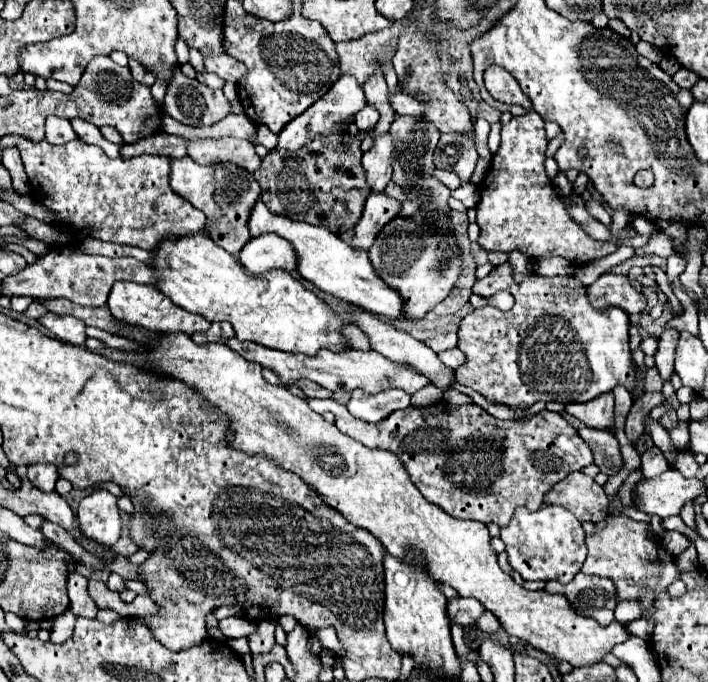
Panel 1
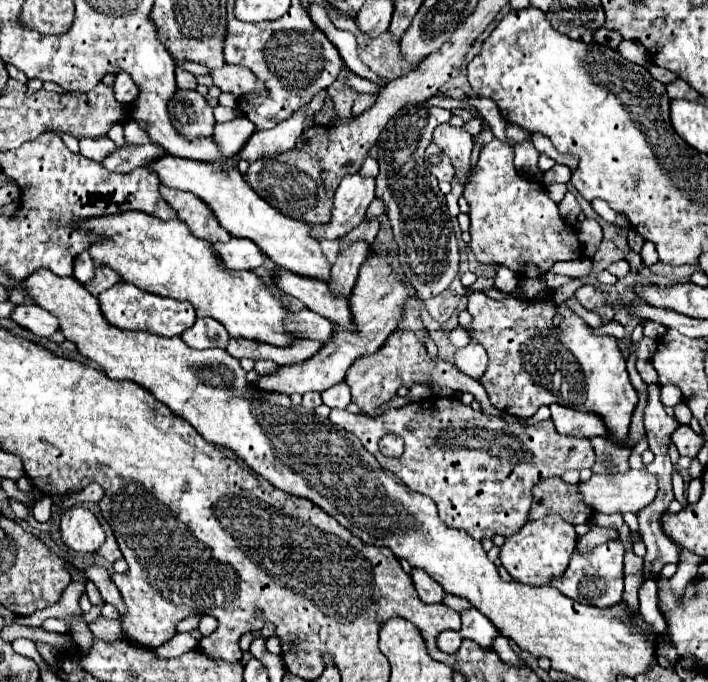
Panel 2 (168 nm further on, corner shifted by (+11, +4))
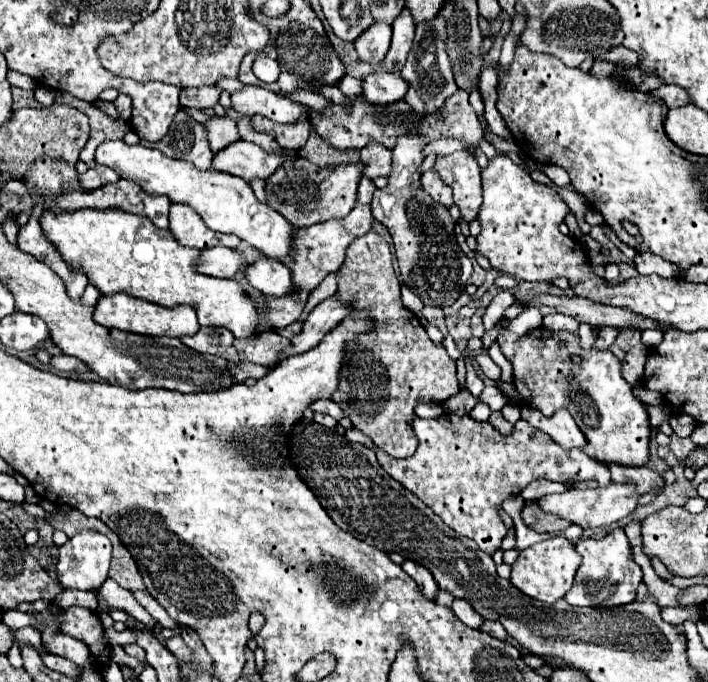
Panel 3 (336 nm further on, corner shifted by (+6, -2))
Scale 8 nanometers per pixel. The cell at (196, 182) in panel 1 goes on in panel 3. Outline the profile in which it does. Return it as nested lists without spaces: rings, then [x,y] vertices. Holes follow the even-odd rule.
[[[174,203],[170,207],[170,227],[172,235],[176,237],[178,243],[184,247],[196,247],[196,249],[206,249],[212,245],[226,245],[230,249],[236,249],[240,245],[240,239],[236,235],[224,235],[210,231],[202,219],[186,205]]]

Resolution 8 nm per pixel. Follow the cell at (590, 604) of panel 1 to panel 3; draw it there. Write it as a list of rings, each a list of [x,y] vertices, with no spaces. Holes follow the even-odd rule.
[[[614,529],[602,541],[586,539],[576,543],[576,551],[582,557],[582,563],[576,571],[574,587],[566,593],[570,605],[580,607],[618,607],[636,599],[638,585],[642,581],[642,569],[630,557],[630,543],[624,529]]]

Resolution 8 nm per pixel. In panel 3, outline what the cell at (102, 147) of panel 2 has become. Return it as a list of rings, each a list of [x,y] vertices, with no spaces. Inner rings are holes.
[[[124,141],[100,143],[96,149],[96,163],[118,171],[122,179],[138,183],[140,189],[150,195],[166,195],[172,203],[184,203],[192,207],[202,217],[206,227],[218,233],[234,233],[266,257],[282,259],[292,253],[290,241],[294,239],[294,229],[290,227],[290,223],[282,219],[282,215],[272,207],[260,203],[252,187],[240,177],[212,169],[198,171],[192,167],[192,163],[170,159],[158,149],[148,149],[144,145],[126,145]]]

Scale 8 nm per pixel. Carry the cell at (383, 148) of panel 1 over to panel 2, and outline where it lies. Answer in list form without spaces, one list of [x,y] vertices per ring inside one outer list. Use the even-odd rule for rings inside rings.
[[[361,173],[345,175],[335,191],[333,217],[325,225],[311,225],[313,235],[319,239],[335,239],[349,233],[365,219],[365,211],[375,197],[375,179]]]

